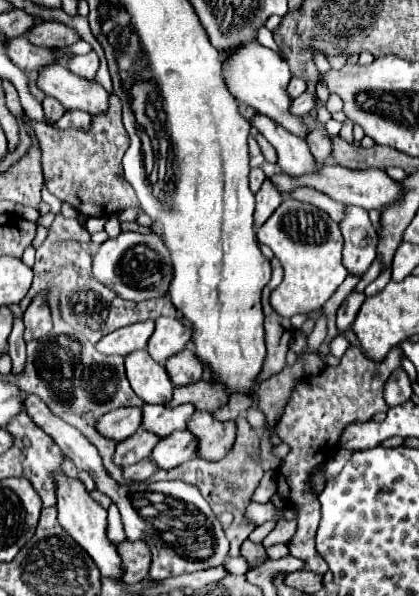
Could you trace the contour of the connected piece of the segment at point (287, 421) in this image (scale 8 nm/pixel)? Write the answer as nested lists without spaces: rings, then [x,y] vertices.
[[[351,344],[337,366],[327,366],[317,376],[305,376],[295,384],[289,402],[281,418],[277,420],[277,434],[291,448],[279,468],[277,494],[283,498],[283,502],[289,502],[295,508],[299,524],[295,536],[289,542],[291,556],[305,560],[307,568],[317,574],[325,574],[329,568],[319,552],[315,552],[315,532],[319,528],[321,512],[311,478],[317,468],[323,468],[325,462],[335,456],[339,448],[339,436],[343,434],[343,428],[347,428],[347,424],[367,422],[375,414],[389,410],[387,402],[383,400],[383,384],[387,382],[387,376],[391,376],[391,372],[401,366],[403,358],[403,350],[395,346],[389,350],[383,362],[375,364],[363,356],[359,346]]]

